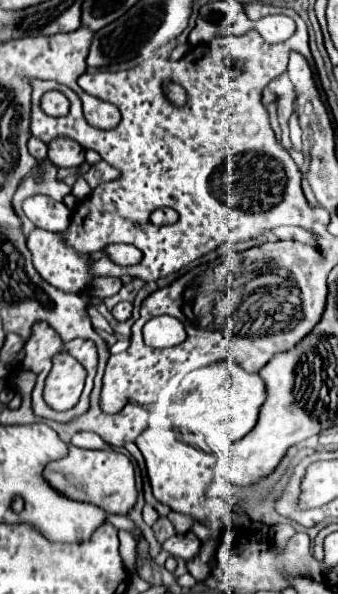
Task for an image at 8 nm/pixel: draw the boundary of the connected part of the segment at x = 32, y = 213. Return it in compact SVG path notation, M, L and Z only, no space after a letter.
M47 195L27 197L23 201L23 211L35 227L41 227L47 231L63 231L71 217L71 211L63 203Z

